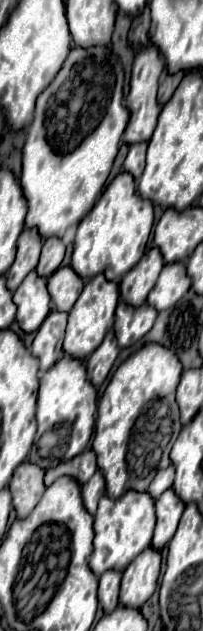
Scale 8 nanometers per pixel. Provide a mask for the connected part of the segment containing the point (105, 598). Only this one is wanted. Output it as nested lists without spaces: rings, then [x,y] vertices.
[[[109,570],[99,578],[99,604],[103,606],[105,614],[111,614],[119,604],[119,586],[121,586],[121,572]]]

